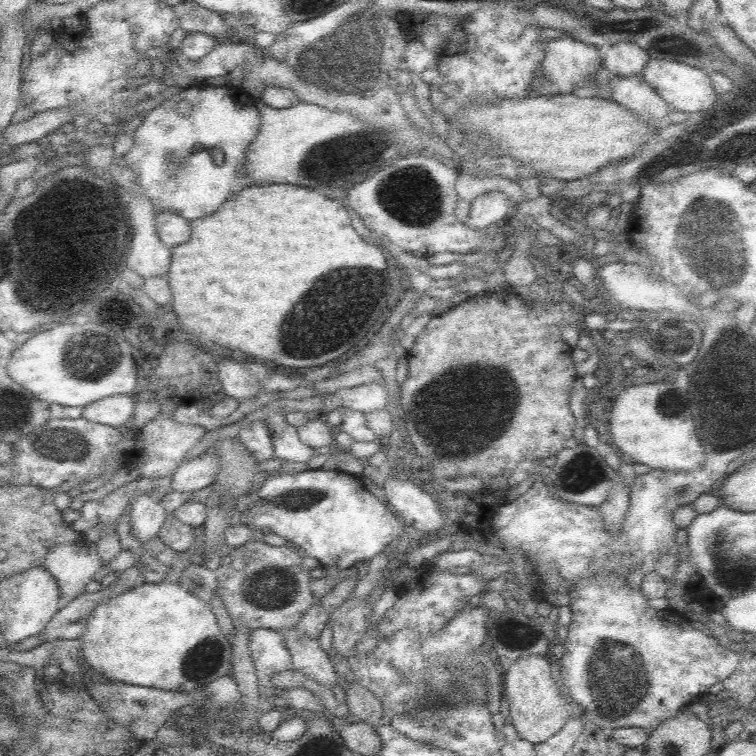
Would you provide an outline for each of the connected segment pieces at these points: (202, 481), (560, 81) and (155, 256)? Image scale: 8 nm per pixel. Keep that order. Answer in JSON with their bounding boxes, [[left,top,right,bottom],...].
[[169,453,220,492],[540,36,602,94],[126,194,172,278]]

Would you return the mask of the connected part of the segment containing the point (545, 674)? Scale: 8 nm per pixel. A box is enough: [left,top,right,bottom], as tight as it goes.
[499,654,573,744]

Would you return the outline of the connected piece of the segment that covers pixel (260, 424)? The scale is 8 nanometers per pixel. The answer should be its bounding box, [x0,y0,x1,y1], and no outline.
[238,420,275,463]

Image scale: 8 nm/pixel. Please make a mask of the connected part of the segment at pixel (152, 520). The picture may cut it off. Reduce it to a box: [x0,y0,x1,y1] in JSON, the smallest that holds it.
[131,492,168,546]

